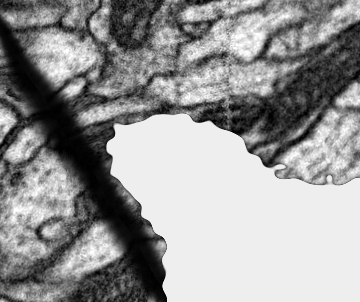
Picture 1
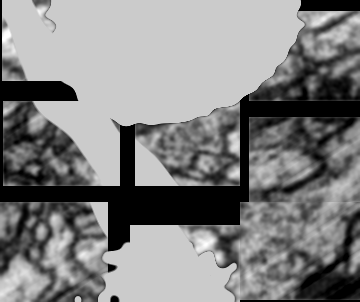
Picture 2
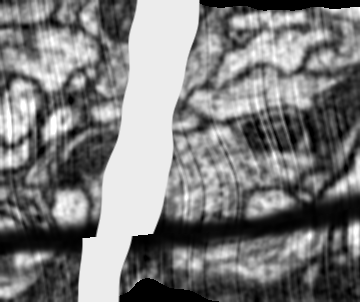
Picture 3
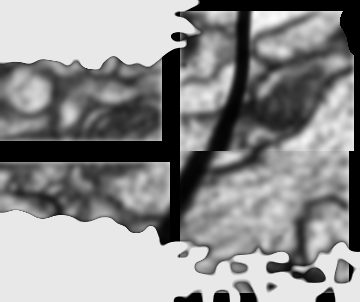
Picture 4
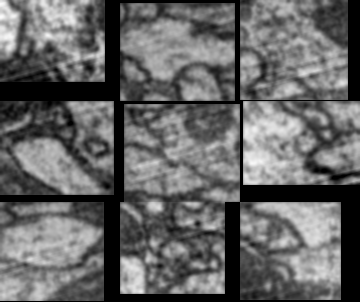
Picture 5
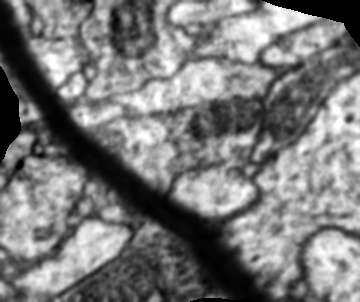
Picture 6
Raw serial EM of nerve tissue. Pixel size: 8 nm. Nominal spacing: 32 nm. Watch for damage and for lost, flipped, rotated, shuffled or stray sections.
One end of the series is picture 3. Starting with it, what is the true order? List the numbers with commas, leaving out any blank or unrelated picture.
3, 1, 5, 6, 4, 2

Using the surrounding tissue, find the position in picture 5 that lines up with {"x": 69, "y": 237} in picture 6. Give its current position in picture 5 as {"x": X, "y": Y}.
{"x": 73, "y": 152}

